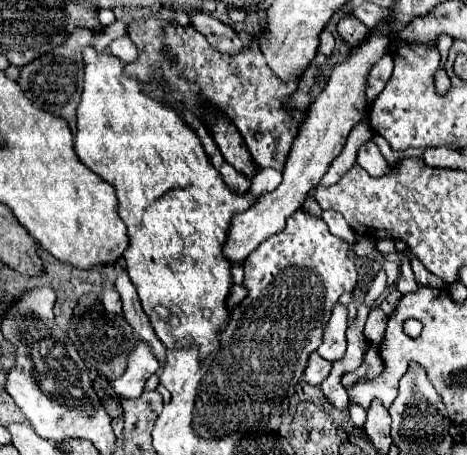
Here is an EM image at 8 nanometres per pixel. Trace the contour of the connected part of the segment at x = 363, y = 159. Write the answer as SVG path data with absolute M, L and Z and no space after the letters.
M373 140L365 142L361 148L359 148L359 156L357 156L357 164L363 166L371 176L379 178L383 174L387 174L391 170L391 166L387 164L387 160L383 158L383 154L379 152L379 148L375 146Z

